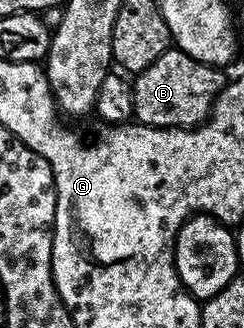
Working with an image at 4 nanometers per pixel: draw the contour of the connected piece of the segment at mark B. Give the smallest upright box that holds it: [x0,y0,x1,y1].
[133,46,223,128]

